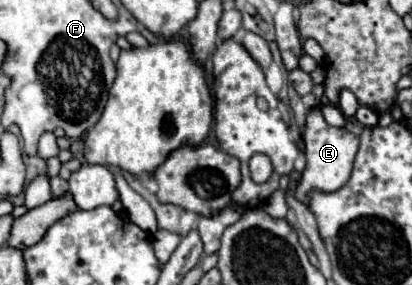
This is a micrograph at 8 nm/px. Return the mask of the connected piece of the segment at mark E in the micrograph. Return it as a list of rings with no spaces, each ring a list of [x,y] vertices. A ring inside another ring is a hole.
[[[313,109],[313,111],[309,111],[305,127],[303,127],[303,143],[305,143],[303,153],[305,153],[307,165],[305,165],[305,169],[301,173],[299,183],[297,183],[295,197],[301,203],[309,205],[309,193],[313,189],[325,191],[325,193],[333,193],[333,191],[341,189],[347,183],[347,179],[351,175],[351,169],[353,169],[353,161],[355,161],[357,149],[359,149],[359,137],[349,133],[347,129],[339,129],[339,127],[327,125],[327,121],[323,119],[321,111]]]

